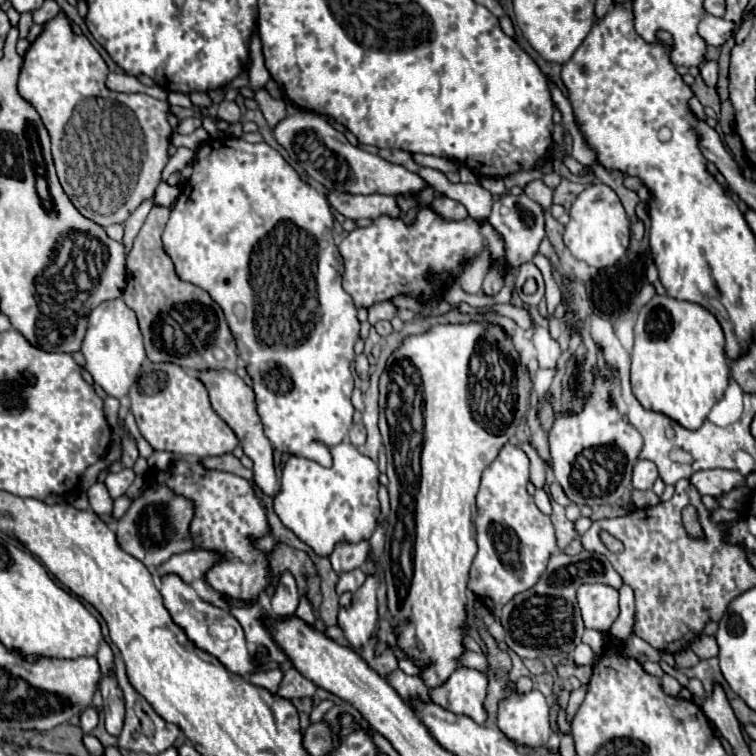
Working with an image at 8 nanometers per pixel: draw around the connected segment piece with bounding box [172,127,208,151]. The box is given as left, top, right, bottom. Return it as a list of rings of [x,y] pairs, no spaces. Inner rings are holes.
[[[200,127],[200,129],[196,129],[196,131],[190,133],[190,135],[174,135],[174,137],[172,137],[172,143],[174,143],[176,147],[184,145],[184,147],[188,147],[188,149],[192,149],[192,151],[198,151],[198,147],[200,147],[206,139],[208,139],[208,133],[206,133],[204,127]]]

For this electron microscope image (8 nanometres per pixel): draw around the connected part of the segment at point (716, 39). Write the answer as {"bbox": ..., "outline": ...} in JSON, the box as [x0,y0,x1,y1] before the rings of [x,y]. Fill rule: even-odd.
{"bbox":[698,15,734,47],"outline":[[[706,15],[700,23],[698,23],[698,35],[708,43],[708,45],[716,45],[720,47],[732,33],[734,23],[728,23],[720,17],[714,15]]]}

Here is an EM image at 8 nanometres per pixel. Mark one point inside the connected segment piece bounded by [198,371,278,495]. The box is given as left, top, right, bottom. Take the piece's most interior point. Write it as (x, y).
(232, 399)

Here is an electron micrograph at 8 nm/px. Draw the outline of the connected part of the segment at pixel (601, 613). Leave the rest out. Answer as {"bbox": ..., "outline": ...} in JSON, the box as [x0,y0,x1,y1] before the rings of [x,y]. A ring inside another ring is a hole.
{"bbox":[578,585,620,637],"outline":[[[582,585],[578,587],[578,605],[584,625],[610,637],[610,627],[620,615],[618,591],[608,585]]]}

